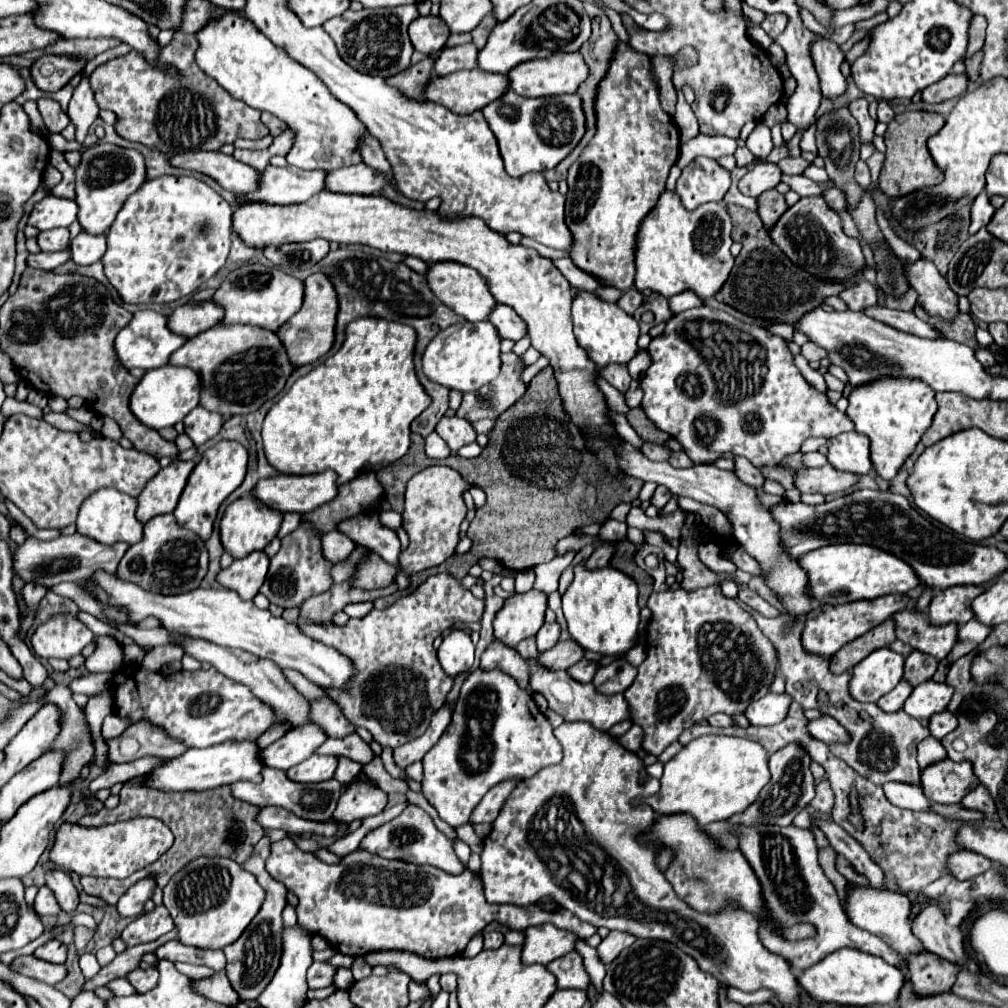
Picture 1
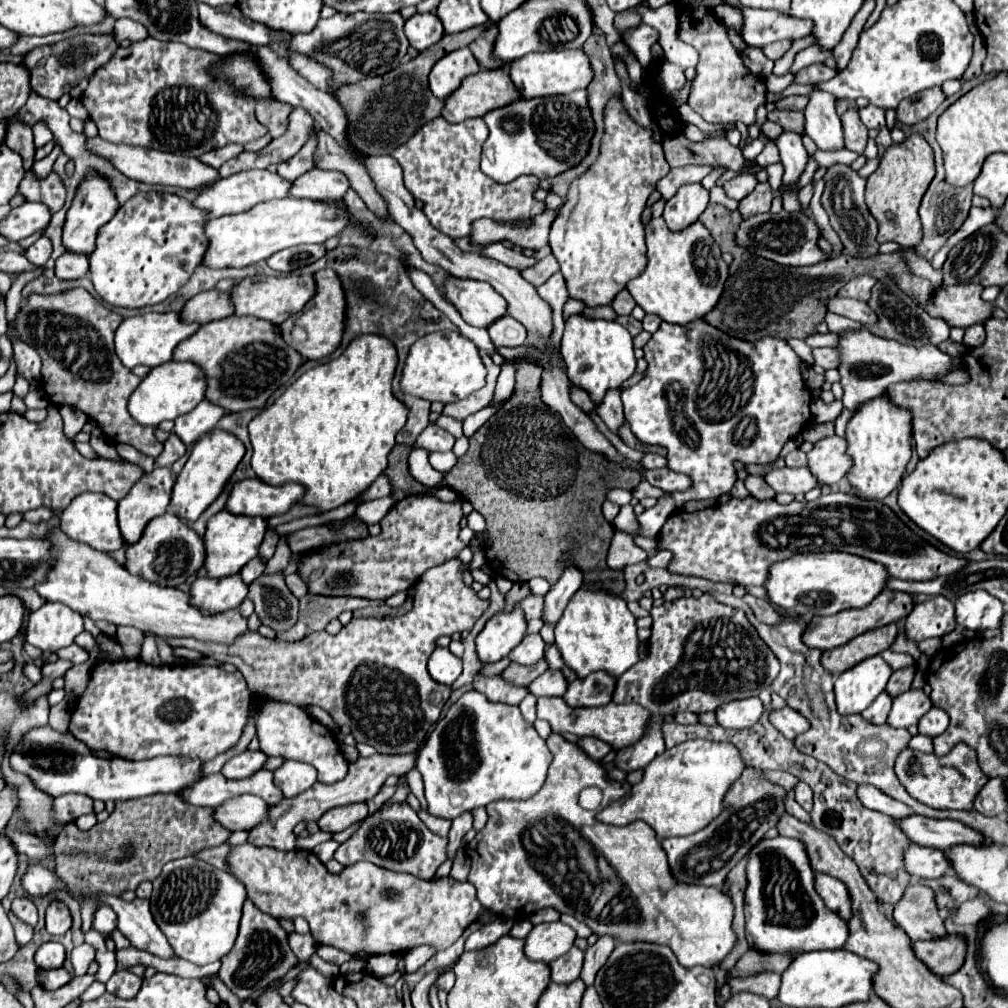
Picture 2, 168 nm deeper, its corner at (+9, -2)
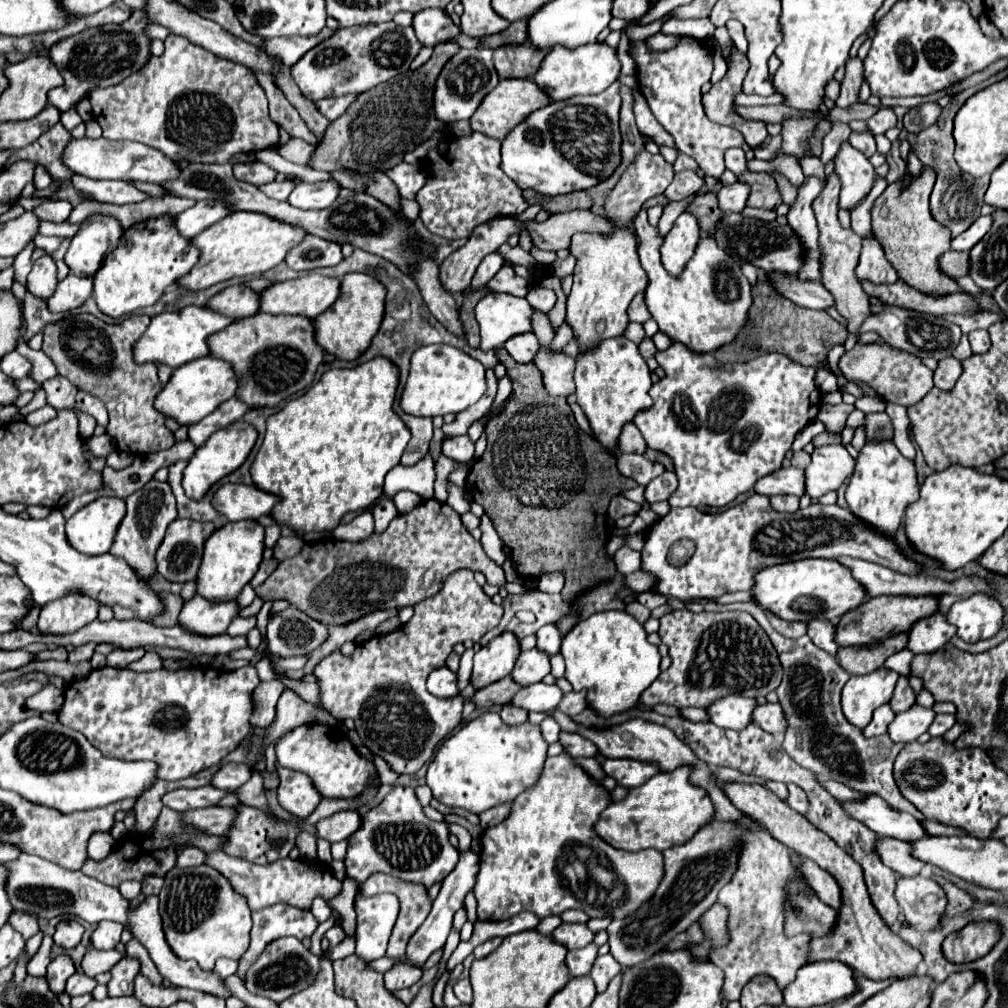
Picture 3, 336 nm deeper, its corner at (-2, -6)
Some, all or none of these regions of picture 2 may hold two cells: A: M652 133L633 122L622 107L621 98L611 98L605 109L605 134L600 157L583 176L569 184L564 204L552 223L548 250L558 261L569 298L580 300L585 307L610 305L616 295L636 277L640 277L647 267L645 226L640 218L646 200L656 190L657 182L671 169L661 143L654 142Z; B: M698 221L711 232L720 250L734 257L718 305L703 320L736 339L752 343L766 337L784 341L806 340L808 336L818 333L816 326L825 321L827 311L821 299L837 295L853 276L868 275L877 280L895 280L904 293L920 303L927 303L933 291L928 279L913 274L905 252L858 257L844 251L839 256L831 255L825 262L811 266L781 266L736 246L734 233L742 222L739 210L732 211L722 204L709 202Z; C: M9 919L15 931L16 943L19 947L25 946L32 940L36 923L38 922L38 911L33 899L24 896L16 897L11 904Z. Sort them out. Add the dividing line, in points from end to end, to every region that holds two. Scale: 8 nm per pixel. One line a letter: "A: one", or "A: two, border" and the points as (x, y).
A: one
B: one
C: two, border (11, 910), (19, 920), (33, 927)

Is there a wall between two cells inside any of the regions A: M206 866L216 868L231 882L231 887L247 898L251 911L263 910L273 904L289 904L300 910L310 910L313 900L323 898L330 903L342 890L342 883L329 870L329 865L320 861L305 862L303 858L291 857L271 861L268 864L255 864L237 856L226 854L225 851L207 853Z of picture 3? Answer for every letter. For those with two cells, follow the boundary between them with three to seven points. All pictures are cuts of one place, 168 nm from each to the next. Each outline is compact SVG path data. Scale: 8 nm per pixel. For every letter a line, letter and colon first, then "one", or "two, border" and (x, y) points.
A: one

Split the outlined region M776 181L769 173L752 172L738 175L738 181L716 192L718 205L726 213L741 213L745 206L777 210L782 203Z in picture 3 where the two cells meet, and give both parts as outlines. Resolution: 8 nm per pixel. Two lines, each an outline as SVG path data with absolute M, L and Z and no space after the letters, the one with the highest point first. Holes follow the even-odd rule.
M749 171L738 175L738 181L750 185L751 193L746 203L747 207L777 210L777 207L782 203L780 192L777 189L778 185L769 173Z
M737 181L729 186L723 187L716 192L718 205L726 213L741 213L745 208L751 188L743 181Z

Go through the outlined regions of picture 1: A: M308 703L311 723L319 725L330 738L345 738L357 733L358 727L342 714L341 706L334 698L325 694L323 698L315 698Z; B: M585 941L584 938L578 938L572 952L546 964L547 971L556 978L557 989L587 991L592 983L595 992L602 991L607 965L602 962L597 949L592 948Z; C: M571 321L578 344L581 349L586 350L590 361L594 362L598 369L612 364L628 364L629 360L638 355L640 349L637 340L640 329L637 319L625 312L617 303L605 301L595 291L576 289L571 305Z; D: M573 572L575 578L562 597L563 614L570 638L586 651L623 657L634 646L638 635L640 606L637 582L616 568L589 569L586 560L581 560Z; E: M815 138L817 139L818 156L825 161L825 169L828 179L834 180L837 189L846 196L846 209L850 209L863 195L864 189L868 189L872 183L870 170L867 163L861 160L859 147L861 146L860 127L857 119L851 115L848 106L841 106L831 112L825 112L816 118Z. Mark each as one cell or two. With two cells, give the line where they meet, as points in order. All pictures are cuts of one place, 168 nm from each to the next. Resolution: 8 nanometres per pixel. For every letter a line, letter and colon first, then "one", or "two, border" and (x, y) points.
A: one
B: two, border (574, 950), (580, 955), (590, 982)
C: one
D: one
E: two, border (860, 159), (855, 164), (853, 180), (863, 189)

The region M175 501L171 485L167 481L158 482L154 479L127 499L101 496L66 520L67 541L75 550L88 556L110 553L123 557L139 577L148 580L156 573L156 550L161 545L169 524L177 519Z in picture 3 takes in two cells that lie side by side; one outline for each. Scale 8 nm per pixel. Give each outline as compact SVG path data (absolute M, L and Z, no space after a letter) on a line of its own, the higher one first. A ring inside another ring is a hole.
M154 479L125 499L126 513L119 524L110 554L123 557L127 564L135 569L139 577L146 580L156 573L156 550L161 545L169 524L177 519L178 511L175 501L171 485L167 481L158 482Z
M101 496L66 520L67 541L88 556L110 553L125 513L125 499Z

